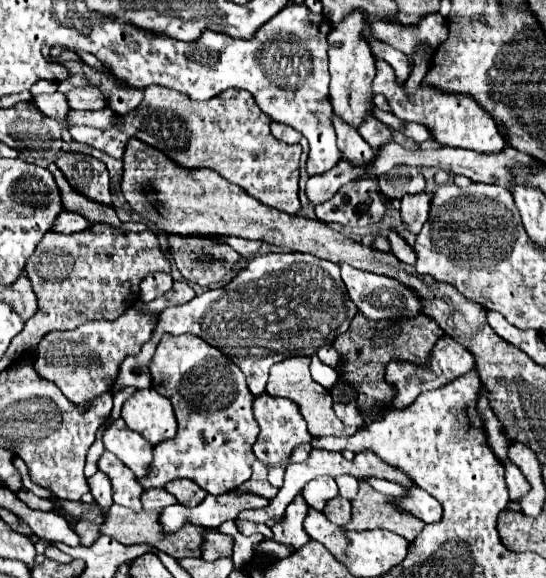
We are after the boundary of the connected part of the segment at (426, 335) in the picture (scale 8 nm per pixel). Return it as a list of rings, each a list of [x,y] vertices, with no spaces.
[[[356,314],[350,328],[332,342],[332,348],[338,350],[340,354],[342,366],[338,366],[338,370],[340,370],[342,382],[350,384],[358,392],[358,398],[356,398],[358,410],[366,412],[366,410],[386,408],[394,398],[394,386],[384,380],[386,364],[390,360],[408,360],[416,366],[422,366],[430,358],[432,346],[442,336],[444,336],[444,330],[424,314],[418,314],[418,318],[414,320],[400,318],[400,320],[380,320],[380,322],[370,322],[362,314]]]

